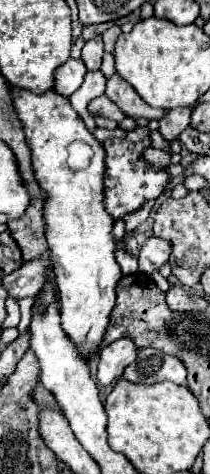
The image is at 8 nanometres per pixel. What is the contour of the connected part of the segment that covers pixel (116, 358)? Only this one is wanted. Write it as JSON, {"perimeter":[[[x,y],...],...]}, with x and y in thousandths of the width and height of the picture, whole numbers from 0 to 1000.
{"perimeter":[[[576,713],[500,730],[471,751],[481,755],[471,755],[462,802],[490,814],[519,814],[548,802],[567,802],[586,793],[586,781],[652,755],[652,734],[624,713]]]}

